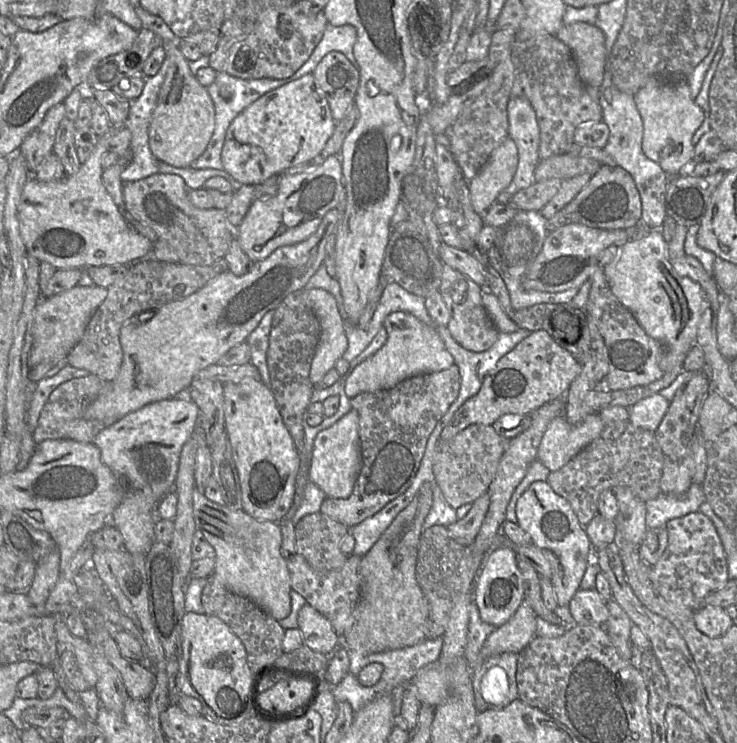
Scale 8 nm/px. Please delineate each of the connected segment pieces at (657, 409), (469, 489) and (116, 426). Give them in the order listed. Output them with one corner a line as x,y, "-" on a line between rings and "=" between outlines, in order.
656,393
630,407
629,421
633,426
655,432
664,418
670,401
=
472,424
448,441
438,441
433,458
435,480
447,503
455,510
475,502
487,492
510,439
500,435
493,425
=
171,398
171,399
160,400
153,403
149,403
138,410
135,410
133,412
126,414
125,416
123,416
122,418
117,420
113,424
101,430
93,439
92,442
100,449
102,462
112,470
112,472
115,474
118,482
120,483
122,487
122,500
112,514
110,525
117,528
119,532
121,533
123,537
123,550
130,553
141,553
141,554
146,555
151,545
155,542
154,540
155,509
158,503
160,502
160,500
169,491
173,491
182,447
190,438
194,430
199,426
199,422
200,422
200,410
192,400

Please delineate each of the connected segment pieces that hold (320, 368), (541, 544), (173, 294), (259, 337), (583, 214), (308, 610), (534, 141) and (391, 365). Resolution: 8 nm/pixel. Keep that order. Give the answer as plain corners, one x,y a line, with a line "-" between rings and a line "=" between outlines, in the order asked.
315,288
298,292
301,301
317,316
321,328
309,374
310,381
316,385
347,350
344,320
340,317
335,298
326,290
=
547,481
533,482
520,496
516,503
517,524
527,533
548,559
552,576
551,581
558,606
568,606
576,591
580,589
580,583
588,566
588,556
595,550
585,528
579,523
570,503
562,496
555,493
=
224,257
205,266
161,262
156,259
129,265
126,274
108,287
106,298
92,315
81,340
67,355
68,365
85,369
107,382
114,380
123,359
120,329
128,318
146,312
145,316
139,315
139,321
146,322
153,316
154,310
169,302
188,297
226,271
228,264
=
274,309
266,312
246,340
251,352
250,362
258,369
262,383
269,388
270,376
267,366
267,351
273,316
=
575,143
566,154
577,154
598,160
602,166
572,201
547,220
549,232
569,224
582,224
600,229
627,229
642,223
641,198
635,182
626,170
615,165
610,155
606,154
603,149
=
309,604
302,606
298,612
298,629
303,643
316,652
328,654
340,644
341,638
330,621
=
511,97
507,104
508,135
518,151
518,164
509,186
497,197
497,202
508,204
518,191
531,186
539,163
540,130
535,111
525,97
=
397,311
383,321
387,332
384,345
358,364
345,380
345,394
351,399
364,392
393,388
405,379
445,370
455,364
438,333
413,315

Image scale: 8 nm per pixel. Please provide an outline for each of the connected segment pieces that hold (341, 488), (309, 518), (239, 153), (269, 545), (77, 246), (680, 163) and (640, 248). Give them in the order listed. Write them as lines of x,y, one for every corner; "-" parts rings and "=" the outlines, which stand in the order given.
352,409
327,429
320,431
314,440
309,481
317,485
329,498
347,498
362,468
361,446
358,433
359,414
=
320,512
304,516
294,527
296,553
301,555
313,569
327,572
345,564
348,556
341,552
340,542
350,528
=
305,74
297,80
268,91
232,120
221,151
223,169
241,184
261,184
290,167
318,161
335,125
336,121
326,98
316,89
313,74
=
195,489
192,498
193,517
196,529
201,531
215,551
213,576
229,591
253,601
275,620
286,618
291,612
290,575
286,560
280,554
282,535
277,522
256,520
241,510
231,510
225,505
207,499
=
111,125
110,129
104,133
103,135
98,137
97,144
91,153
88,160
81,164
79,170
71,175
71,176
64,176
63,179
58,181
49,181
43,182
37,180
35,177
30,176
29,179
26,181
21,200
18,206
18,219
20,225
20,235
26,247
27,253
37,258
40,262
47,262
53,265
56,269
85,269
88,267
96,267
96,266
112,266
112,265
128,265
134,260
143,257
146,255
151,249
153,249
154,242
140,234
136,231
129,221
126,219
126,215
123,213
122,209
120,209
113,201
107,190
105,189
103,182
102,182
102,173
104,168
102,166
102,158
104,154
108,152
108,144
114,132
121,127
114,127
=
651,77
633,98
643,122
643,153
657,163
669,177
678,176
681,168
692,162
694,153
692,137
704,120
703,110
691,98
686,81
666,82
657,77
=
650,230
643,237
626,242
616,258
603,269
612,293
633,314
646,334
661,345
660,369
667,373
676,366
683,366
688,352
696,345
705,293
697,282
677,274
660,230

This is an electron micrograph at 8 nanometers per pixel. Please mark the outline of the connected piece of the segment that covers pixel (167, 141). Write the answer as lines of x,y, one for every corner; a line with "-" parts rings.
164,40
163,48
170,66
160,87
149,125
149,147
159,160
175,167
190,167
206,149
215,129
213,101
192,73
177,42

